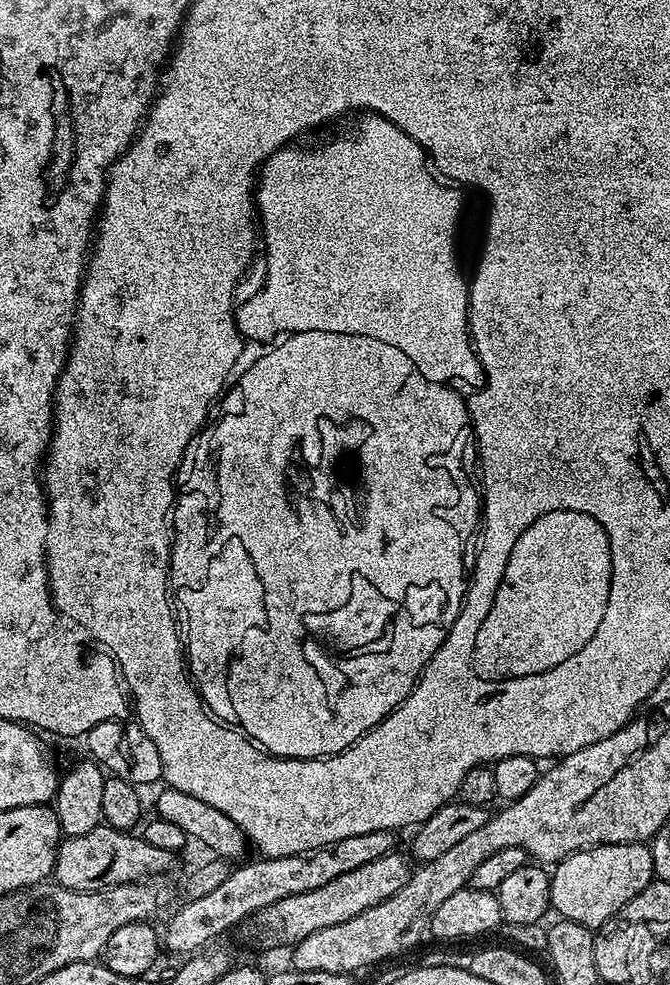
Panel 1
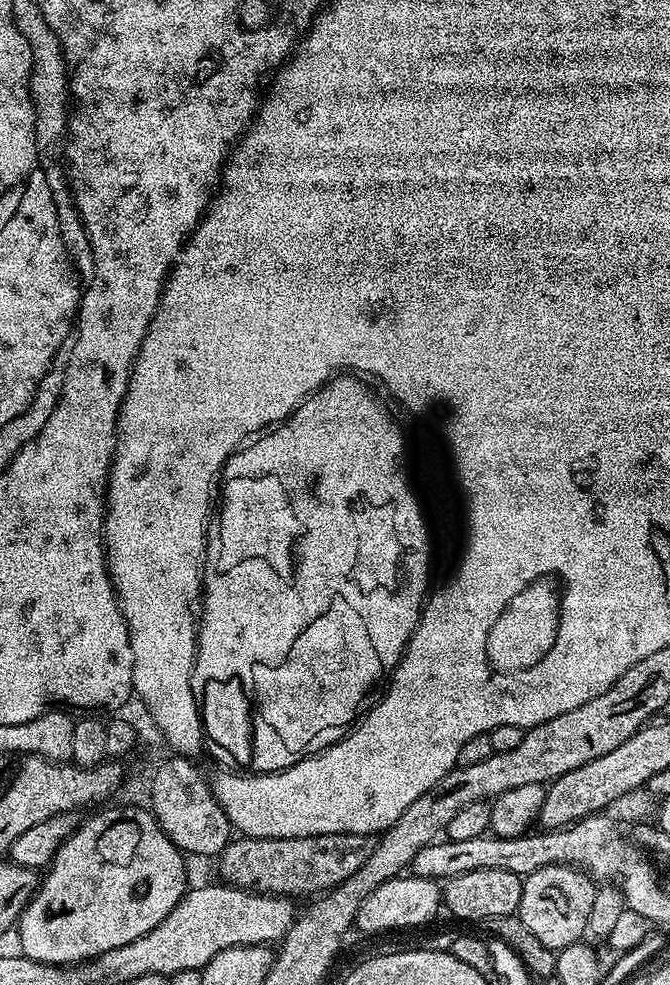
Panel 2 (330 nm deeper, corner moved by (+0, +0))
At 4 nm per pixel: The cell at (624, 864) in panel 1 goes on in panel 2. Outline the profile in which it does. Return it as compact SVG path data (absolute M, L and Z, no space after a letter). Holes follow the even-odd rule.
M551 864L523 877L519 918L542 941L557 950L577 943L586 930L586 918L594 907L597 885L587 872L571 864Z

